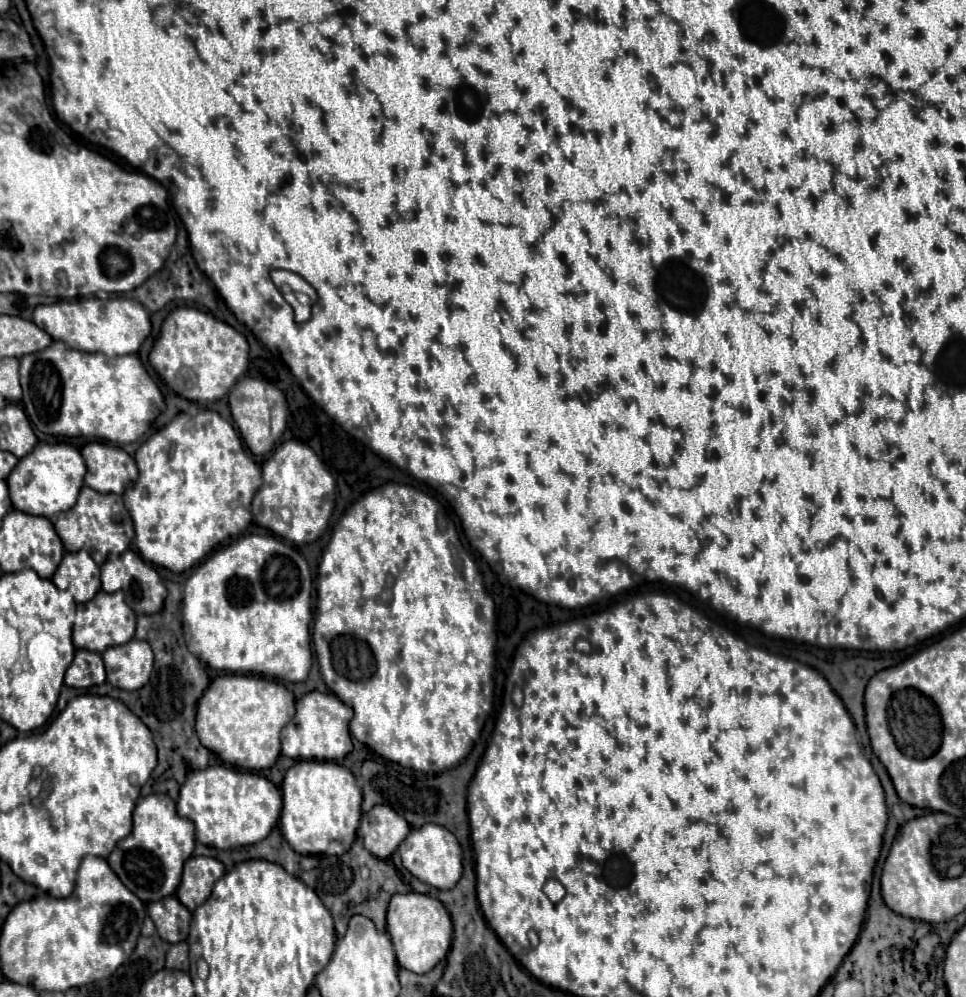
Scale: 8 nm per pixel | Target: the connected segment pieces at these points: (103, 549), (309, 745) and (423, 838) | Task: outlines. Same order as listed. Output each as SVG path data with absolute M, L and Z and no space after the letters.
M89 486L81 488L79 498L71 510L61 512L53 518L53 526L59 534L59 538L63 538L63 546L67 552L87 550L99 566L109 558L109 554L123 554L123 550L129 548L129 544L135 536L133 520L123 506L123 498L115 496L115 494L95 492Z
M309 692L297 700L293 720L281 730L281 752L293 760L339 760L353 750L349 722L353 718L351 706L343 704L335 694Z
M425 824L417 830L411 830L409 836L399 844L399 854L403 860L403 866L421 882L435 886L439 890L451 890L455 882L463 874L463 864L461 864L461 846L457 838L445 828L437 824Z

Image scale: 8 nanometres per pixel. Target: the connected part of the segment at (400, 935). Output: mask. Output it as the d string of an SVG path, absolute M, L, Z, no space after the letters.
M417 892L395 894L391 898L387 910L387 934L391 936L397 954L397 964L401 968L411 970L415 974L425 974L433 970L433 966L441 962L451 948L451 932L451 916L439 900Z

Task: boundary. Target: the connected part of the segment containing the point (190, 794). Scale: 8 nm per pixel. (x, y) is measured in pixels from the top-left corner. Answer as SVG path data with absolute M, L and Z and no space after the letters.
M209 766L199 772L189 772L177 800L179 816L185 816L195 826L197 842L231 850L261 842L277 824L281 814L281 792L267 778L231 766Z

